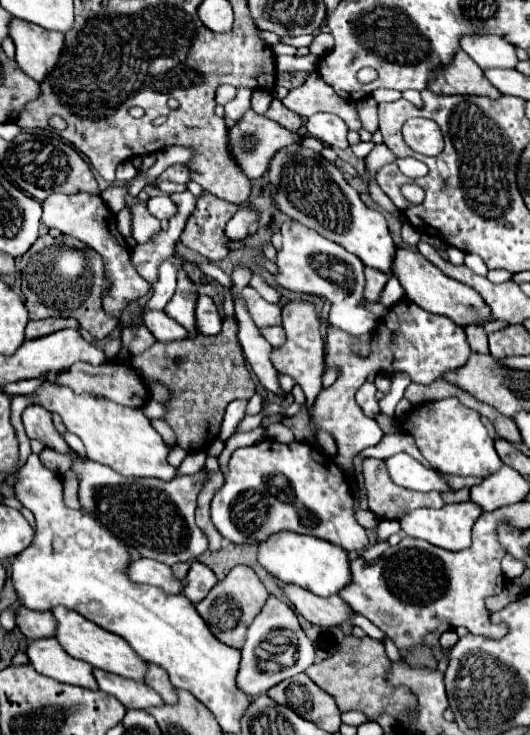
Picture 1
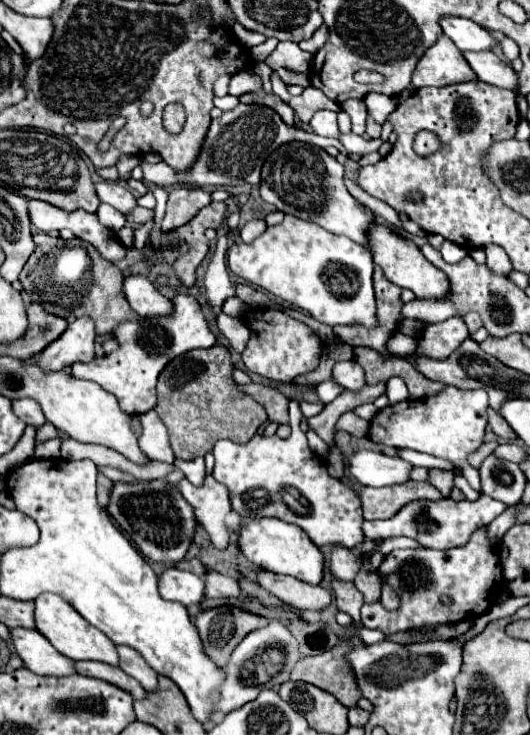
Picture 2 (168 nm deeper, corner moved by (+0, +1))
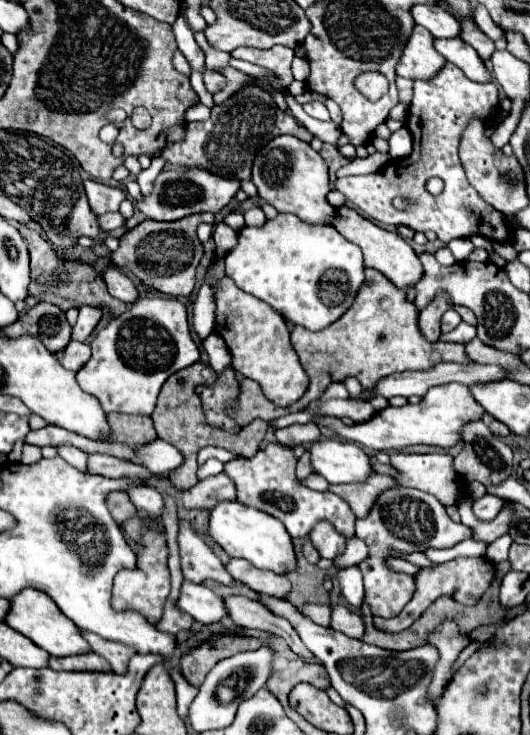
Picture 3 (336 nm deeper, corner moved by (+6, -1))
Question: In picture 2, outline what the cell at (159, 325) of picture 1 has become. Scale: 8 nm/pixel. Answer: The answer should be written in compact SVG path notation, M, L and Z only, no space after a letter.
M129 275L123 279L123 293L131 305L131 309L141 315L169 315L171 313L171 301L163 297L155 285L143 277L143 275Z

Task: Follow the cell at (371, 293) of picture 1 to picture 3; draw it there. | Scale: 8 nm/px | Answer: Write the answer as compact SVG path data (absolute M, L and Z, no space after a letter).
M365 269L365 281L361 285L361 291L353 307L341 319L321 331L309 331L305 327L295 325L291 331L291 343L309 377L309 387L305 395L289 407L279 407L263 395L259 383L255 383L253 379L243 379L239 405L229 411L229 415L237 419L239 427L253 419L271 421L275 417L301 411L309 401L317 399L329 383L343 381L349 375L357 377L363 389L371 389L381 377L391 373L401 373L407 369L427 371L437 363L473 363L465 353L465 347L459 343L425 341L417 329L417 309L405 299L405 289L397 289L385 275L375 269Z

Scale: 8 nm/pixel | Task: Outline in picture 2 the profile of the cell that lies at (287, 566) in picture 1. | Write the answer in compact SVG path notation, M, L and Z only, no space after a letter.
M243 517L237 545L239 545L239 551L261 569L291 575L311 585L319 585L319 581L323 579L323 563L325 563L323 553L317 549L315 543L309 541L307 533L303 533L299 527L291 523L279 521L275 517L265 517L265 519Z

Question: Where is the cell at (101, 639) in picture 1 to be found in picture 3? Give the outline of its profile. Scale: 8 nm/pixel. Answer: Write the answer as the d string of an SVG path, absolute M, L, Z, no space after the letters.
M29 589L29 591L21 591L21 595L15 595L11 599L11 609L9 609L5 623L9 627L13 627L15 631L19 631L21 635L29 637L35 645L39 645L41 649L45 649L53 657L69 657L69 655L91 653L89 643L85 639L81 639L81 631L73 625L71 619L67 619L63 615L61 609L55 607L53 599L49 599L49 595L45 595L43 591Z

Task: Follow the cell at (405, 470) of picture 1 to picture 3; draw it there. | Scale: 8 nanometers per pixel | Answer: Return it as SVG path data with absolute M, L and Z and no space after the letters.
M319 439L309 453L313 471L329 483L363 483L375 475L369 455L355 443Z

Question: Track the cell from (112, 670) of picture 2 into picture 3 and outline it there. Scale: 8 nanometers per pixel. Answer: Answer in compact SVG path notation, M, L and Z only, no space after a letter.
M97 653L71 655L71 657L51 657L49 667L55 671L111 671L109 663Z

